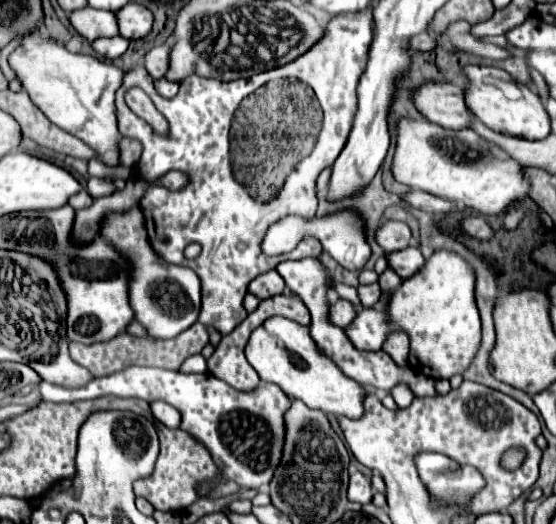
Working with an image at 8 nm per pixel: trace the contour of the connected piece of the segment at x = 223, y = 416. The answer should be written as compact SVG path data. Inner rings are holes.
M134 365L124 371L98 377L80 389L64 389L48 381L42 381L38 387L42 399L54 403L72 403L104 395L138 397L148 403L162 399L180 411L180 429L190 433L208 449L212 461L220 469L220 475L244 489L260 489L262 485L268 485L282 455L284 413L290 407L290 399L278 385L260 383L254 391L244 393L208 373L186 375L180 371Z

